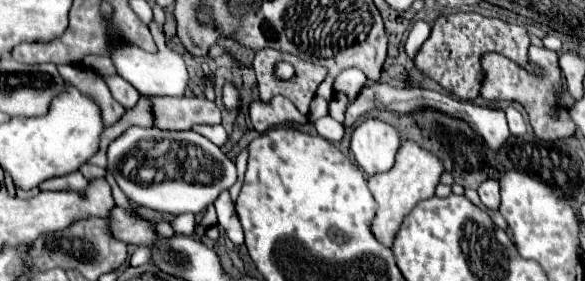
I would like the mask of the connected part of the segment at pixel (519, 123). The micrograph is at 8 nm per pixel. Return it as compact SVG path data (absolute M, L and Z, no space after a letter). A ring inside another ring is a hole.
M507 107L505 113L507 113L507 121L509 121L511 135L515 135L515 137L525 135L525 133L527 133L527 127L525 127L525 121L523 121L521 113L519 113L517 109L513 109L513 107Z

